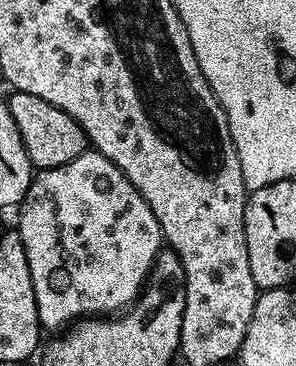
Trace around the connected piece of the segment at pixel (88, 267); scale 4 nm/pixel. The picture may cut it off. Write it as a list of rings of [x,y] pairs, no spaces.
[[[93,150],[80,153],[64,166],[41,169],[31,179],[20,211],[16,230],[22,239],[28,270],[32,274],[38,322],[47,333],[65,330],[79,318],[118,314],[133,305],[147,283],[154,260],[164,248],[162,231],[148,202],[144,202],[136,186],[128,182],[111,160]]]

